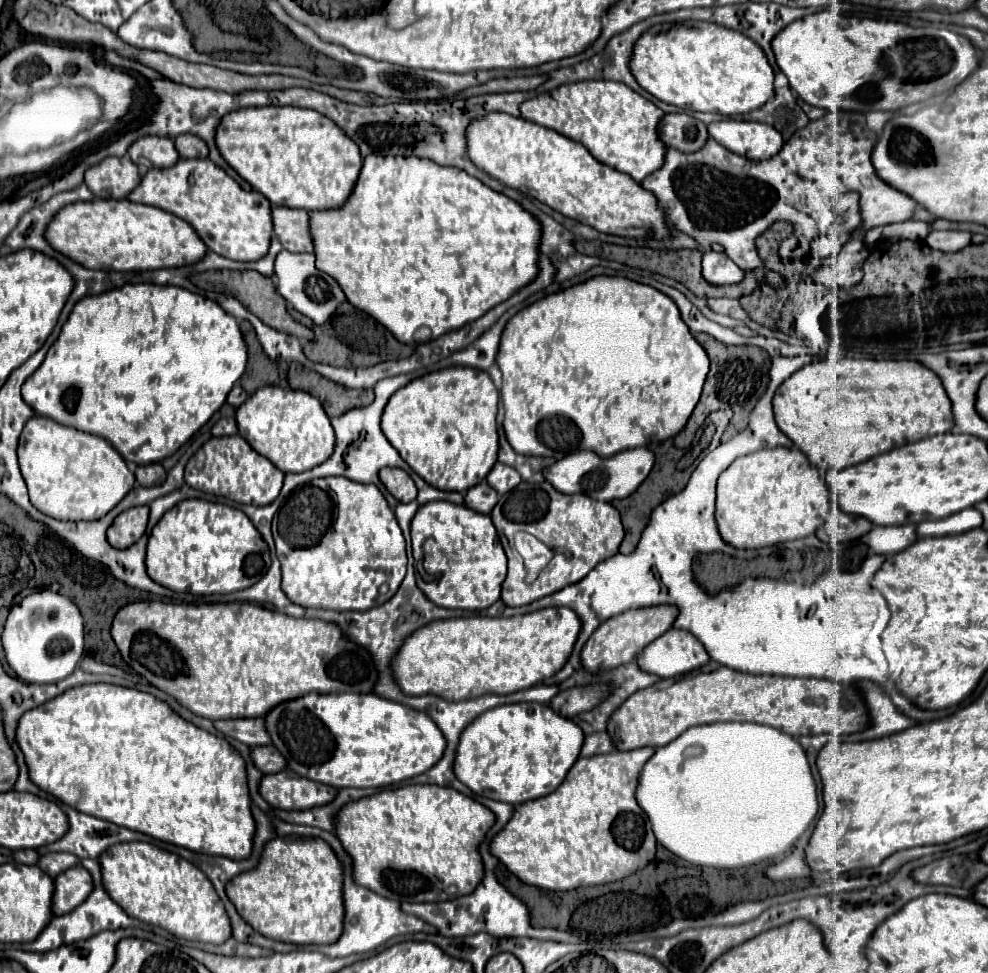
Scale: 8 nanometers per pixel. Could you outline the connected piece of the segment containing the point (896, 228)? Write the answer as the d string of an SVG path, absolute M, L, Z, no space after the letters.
M908 219L908 221L902 221L902 223L892 223L892 225L884 225L884 227L864 231L862 241L866 245L878 241L878 237L886 237L886 239L904 237L904 239L910 239L910 241L922 241L922 239L926 239L928 231L930 231L930 223Z

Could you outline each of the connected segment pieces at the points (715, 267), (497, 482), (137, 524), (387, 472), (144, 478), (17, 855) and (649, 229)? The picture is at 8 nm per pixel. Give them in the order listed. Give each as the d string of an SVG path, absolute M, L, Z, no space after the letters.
M708 251L702 259L702 275L712 285L732 285L744 279L744 271L726 253Z
M496 463L496 465L492 467L492 471L488 473L486 481L488 481L488 485L492 485L500 495L504 495L504 493L512 491L522 479L520 479L520 473L516 473L516 469L512 469L512 467L504 465L504 463Z
M148 505L132 507L124 513L120 513L114 523L108 527L108 543L116 549L126 549L132 543L136 543L144 533L148 525Z
M384 467L380 471L380 481L384 487L402 503L410 503L416 499L416 485L404 469L398 467Z
M150 463L150 465L140 465L136 469L136 483L142 487L152 487L152 485L160 485L166 479L166 471L160 463Z
M20 849L20 851L14 851L12 857L14 857L16 863L26 863L26 865L36 865L36 861L38 861L38 853L36 853L34 849Z
M488 113L466 129L466 145L468 157L478 169L538 199L564 217L620 237L664 239L668 235L666 217L650 191L644 191L632 177L596 161L582 143L574 143L552 129L522 117Z

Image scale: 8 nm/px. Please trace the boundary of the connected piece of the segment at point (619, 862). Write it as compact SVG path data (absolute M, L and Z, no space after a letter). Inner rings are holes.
M652 747L634 751L612 751L608 755L580 757L568 771L560 789L548 797L526 801L514 807L510 821L490 843L490 853L506 865L522 883L546 891L572 891L588 885L602 885L624 879L638 869L644 869L656 855L656 837L650 829L646 813L636 803L634 791L644 763L652 757Z

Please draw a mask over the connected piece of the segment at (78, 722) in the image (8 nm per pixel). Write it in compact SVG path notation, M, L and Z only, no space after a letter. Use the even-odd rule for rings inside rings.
M92 683L92 685L72 687L72 689L64 691L64 695L54 697L52 701L46 701L44 705L40 705L40 709L30 709L28 713L24 713L24 717L20 717L18 727L16 727L16 743L24 753L24 761L28 765L28 775L32 777L32 783L80 813L88 813L88 815L112 821L120 827L128 827L132 831L146 833L158 841L172 843L172 845L178 845L178 847L184 847L184 849L190 849L196 853L222 855L228 859L246 859L252 853L252 837L256 831L256 823L250 813L250 795L248 795L248 785L246 785L244 759L226 739L220 739L220 737L184 721L164 701L152 697L150 693L126 689L120 685L108 685L108 683Z

